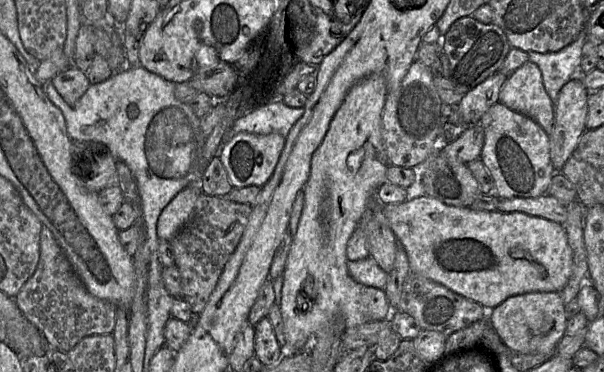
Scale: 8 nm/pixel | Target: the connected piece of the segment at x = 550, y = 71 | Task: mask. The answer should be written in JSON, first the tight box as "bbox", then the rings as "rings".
{"bbox":[529,28,587,105],"rings":[[[587,28],[582,29],[577,39],[557,52],[539,53],[529,51],[529,61],[541,70],[543,84],[555,105],[561,88],[579,74],[582,47],[587,40]]]}

